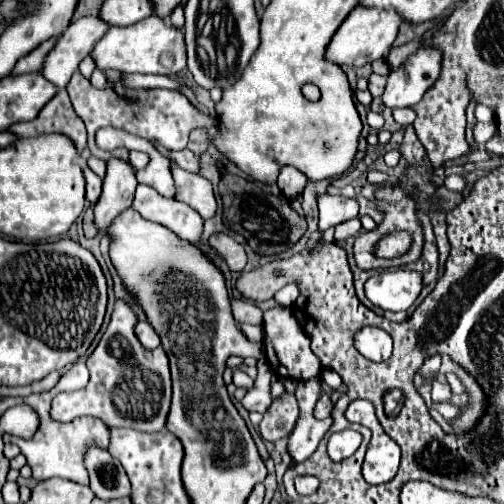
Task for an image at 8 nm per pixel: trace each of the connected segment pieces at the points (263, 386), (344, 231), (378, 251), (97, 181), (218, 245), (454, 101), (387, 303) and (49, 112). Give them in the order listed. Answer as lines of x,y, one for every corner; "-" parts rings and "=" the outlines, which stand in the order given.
261,356
257,360
257,378
255,378
255,388
251,392
245,394
245,398
241,400
241,404
245,406
245,410
249,412
265,412
271,404
271,396
269,396
269,380
271,380
271,366
267,362
265,356
=
353,218
353,220
347,220
339,226
335,226
335,242
339,240
345,240
345,238
351,238
351,236
357,236
361,232
361,222
359,218
=
397,231
384,236
373,248
375,258
399,258
411,250
413,238
407,231
=
81,160
81,168
83,168
83,174
85,174
85,182
87,182
87,200
91,204
95,204
97,198
101,196
101,184
103,184
103,180
85,164
85,160
=
215,234
211,236
209,244
219,252
219,256
227,262
229,270
241,272
247,264
245,248
239,242
235,242
229,234
=
453,16
433,38
425,40
425,44
433,44
433,46
441,48
443,70
441,70
437,84
433,88
429,88
429,92
425,92
425,96
419,104
413,106
413,110
417,112
417,120
413,122
413,126
417,130
419,140
423,142
425,150
427,150
431,164
435,168
439,168
447,160
455,160
455,158
471,152
471,146
465,140
465,108
471,100
467,80
465,80
465,68
473,68
473,58
483,58
483,68
487,68
489,60
485,60
485,56
489,56
489,52
487,50
465,52
463,50
463,30
459,28
459,22
453,20
=
389,270
371,276
364,284
366,297
383,310
407,310
421,292
421,274
411,270
=
67,90
57,92
45,104
43,112
35,120
31,120
27,124
17,124
17,128
13,128
11,132
15,132
17,136
23,136
23,138
35,138
35,136
43,136
43,134
59,134
61,132
73,140
73,144
79,152
87,146
85,124
73,112

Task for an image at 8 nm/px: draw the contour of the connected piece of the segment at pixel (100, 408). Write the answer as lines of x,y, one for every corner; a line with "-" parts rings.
115,300
115,310
111,322
87,358
87,368
91,374
89,384
83,390
59,394
51,404
51,418
57,422
71,422
77,416
101,418
109,428
133,428
139,432
159,432
165,428
165,420
171,404
171,374
169,358
163,348
147,350
135,336
137,314
133,308

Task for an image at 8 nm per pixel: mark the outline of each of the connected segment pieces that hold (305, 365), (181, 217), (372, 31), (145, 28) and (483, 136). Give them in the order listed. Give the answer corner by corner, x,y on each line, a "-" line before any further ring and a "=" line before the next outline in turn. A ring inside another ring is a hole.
289,308
267,310
263,330
265,330
265,340
263,340
265,354
269,362
275,366
275,372
279,376
287,376
293,380
311,380
321,370
321,362
311,350
309,336
303,332
303,328
299,326
299,322
295,320
-
273,352
275,352
275,360
273,360
=
139,184
133,208
149,222
157,222
187,242
197,242
203,232
203,220
183,202
161,196
157,190
=
357,6
349,12
345,22
333,34
333,38
327,46
327,52
325,52
325,60
333,62
337,66
355,66
355,68
363,66
367,62
375,62
389,52
401,22
403,20
401,20
401,16
397,16
397,12
383,12
379,8
=
149,16
131,26
111,26
105,38
93,48
93,58
99,70
119,70
119,72
141,72
141,74
179,74
187,66
185,54
185,34
161,16
=
479,122
479,124
475,126
475,130
473,130
475,142
483,146
487,140
491,140
491,138
495,136
495,132
497,132
497,128
495,128
493,124
483,124
483,122

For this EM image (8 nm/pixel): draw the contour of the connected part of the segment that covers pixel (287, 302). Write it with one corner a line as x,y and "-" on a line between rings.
291,282
291,284
287,284
281,292
277,292
275,300
277,300
281,306
291,306
291,304
297,300
297,296
299,296
299,286
297,286
295,282

